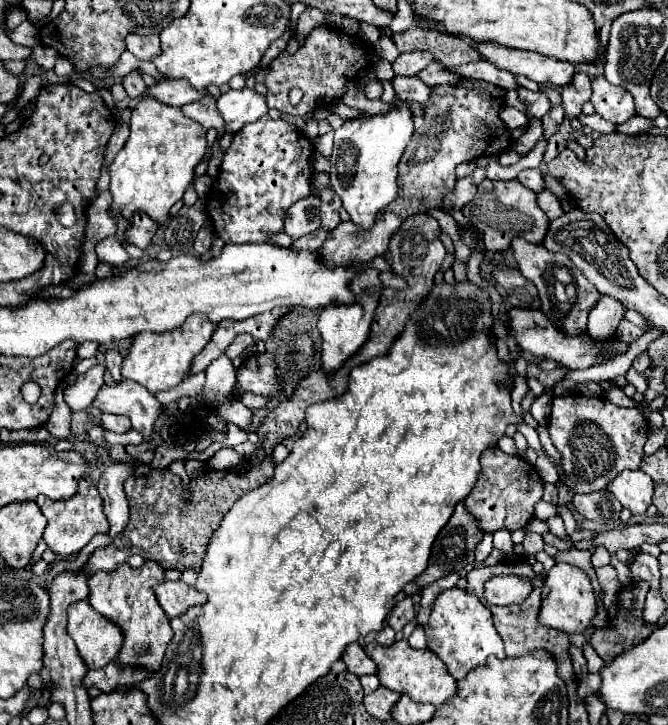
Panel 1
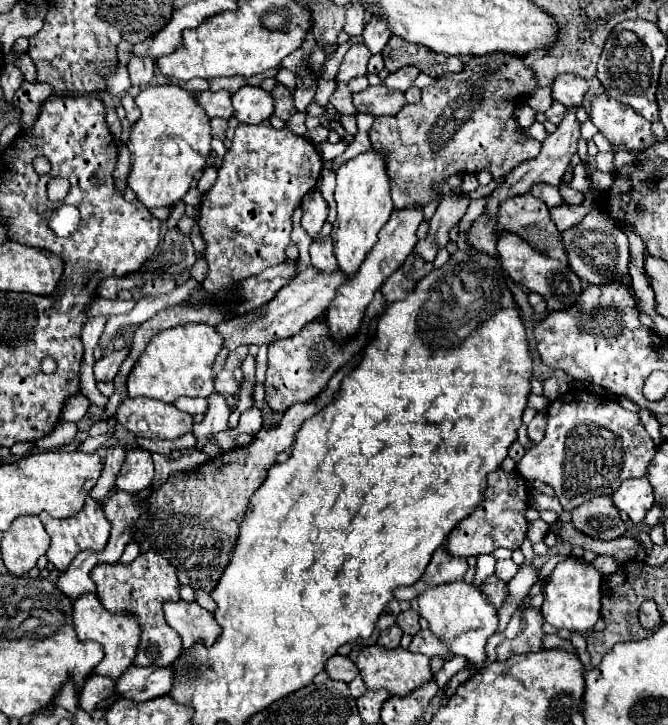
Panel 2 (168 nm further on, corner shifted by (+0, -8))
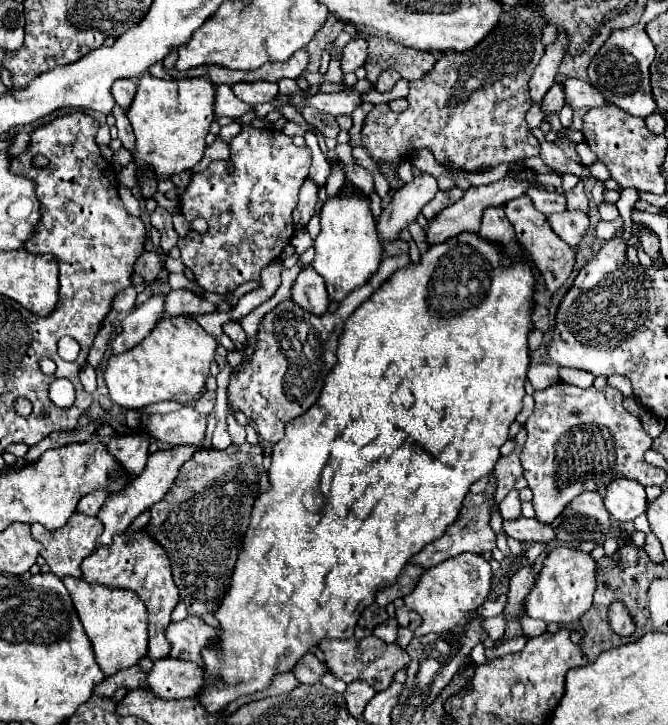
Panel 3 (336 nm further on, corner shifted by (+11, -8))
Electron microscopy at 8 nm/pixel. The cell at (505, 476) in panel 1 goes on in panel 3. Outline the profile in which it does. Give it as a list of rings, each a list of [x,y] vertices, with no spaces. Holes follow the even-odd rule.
[[[468,494],[464,498],[464,504],[460,508],[460,516],[456,518],[456,522],[452,522],[446,530],[446,534],[438,540],[434,540],[432,544],[428,544],[426,548],[422,548],[420,554],[416,554],[412,558],[412,564],[418,564],[422,568],[432,568],[452,556],[458,556],[462,552],[476,552],[476,554],[482,554],[482,552],[488,552],[496,546],[496,534],[494,530],[490,528],[490,514],[494,510],[494,500],[486,500],[484,494]]]

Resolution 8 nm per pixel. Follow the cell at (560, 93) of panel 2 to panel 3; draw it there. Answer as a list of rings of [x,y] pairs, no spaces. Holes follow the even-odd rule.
[[[566,78],[566,102],[576,110],[576,108],[600,108],[606,104],[604,96],[588,82],[580,78]]]

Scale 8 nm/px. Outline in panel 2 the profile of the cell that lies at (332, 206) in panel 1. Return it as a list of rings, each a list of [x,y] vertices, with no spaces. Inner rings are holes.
[[[323,236],[323,238],[315,238],[313,244],[311,244],[311,264],[325,270],[325,272],[331,272],[335,270],[335,254],[333,254],[333,240],[331,236]]]

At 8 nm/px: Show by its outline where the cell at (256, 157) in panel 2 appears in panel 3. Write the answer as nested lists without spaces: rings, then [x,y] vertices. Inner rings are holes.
[[[242,124],[242,132],[230,142],[230,162],[234,166],[232,172],[228,170],[228,162],[224,160],[210,162],[206,170],[194,172],[190,184],[180,196],[180,212],[184,214],[186,222],[192,222],[196,218],[204,218],[208,222],[208,230],[204,234],[190,230],[184,238],[178,240],[178,248],[182,254],[180,258],[184,266],[194,272],[198,286],[202,286],[206,292],[216,294],[230,294],[244,282],[260,280],[262,268],[280,258],[284,248],[290,244],[294,236],[292,212],[298,204],[298,190],[304,178],[308,178],[312,154],[308,146],[294,146],[292,138],[284,132],[266,128],[258,130]]]

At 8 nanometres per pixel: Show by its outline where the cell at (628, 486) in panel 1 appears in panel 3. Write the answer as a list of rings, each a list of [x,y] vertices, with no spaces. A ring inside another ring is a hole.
[[[612,480],[612,484],[606,486],[604,504],[616,520],[634,520],[646,512],[644,486],[636,484],[634,480]]]

